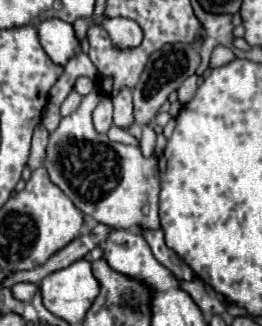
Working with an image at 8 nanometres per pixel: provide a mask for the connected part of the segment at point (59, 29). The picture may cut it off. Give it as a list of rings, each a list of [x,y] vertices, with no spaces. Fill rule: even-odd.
[[[60,18],[44,20],[38,26],[38,34],[40,34],[40,44],[42,44],[44,52],[58,66],[66,66],[68,58],[74,58],[82,48],[72,24],[64,22]]]

